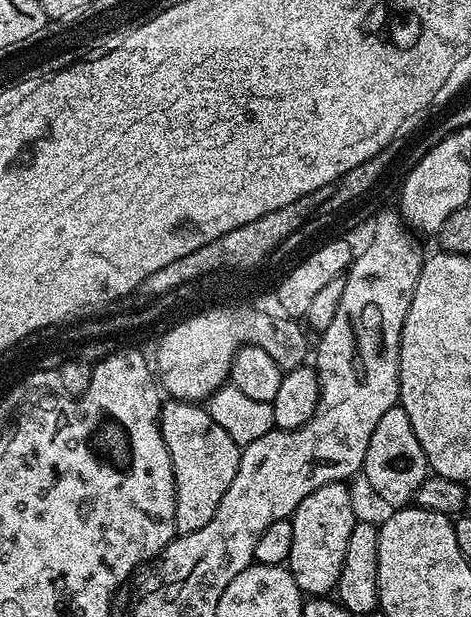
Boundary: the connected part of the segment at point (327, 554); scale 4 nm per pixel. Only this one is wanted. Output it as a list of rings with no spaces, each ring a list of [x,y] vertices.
[[[344,482],[328,483],[315,493],[307,493],[303,501],[292,513],[293,532],[291,533],[291,553],[288,569],[291,577],[295,577],[295,585],[299,585],[302,593],[309,597],[325,597],[336,588],[339,573],[343,569],[343,557],[347,554],[347,541],[351,538],[351,529],[355,522],[351,507],[351,493]]]

